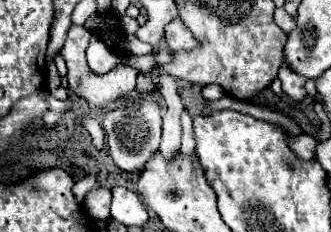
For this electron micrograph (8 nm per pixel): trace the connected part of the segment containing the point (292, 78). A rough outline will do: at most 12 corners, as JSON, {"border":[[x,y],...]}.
{"border":[[282,61],[278,77],[286,95],[302,101],[306,77]]}

